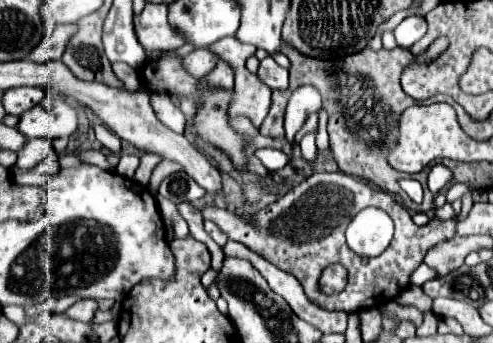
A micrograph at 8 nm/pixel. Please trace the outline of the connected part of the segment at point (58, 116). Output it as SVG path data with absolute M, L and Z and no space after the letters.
M45 98L19 120L19 132L27 138L69 138L77 130L77 110L63 98Z

